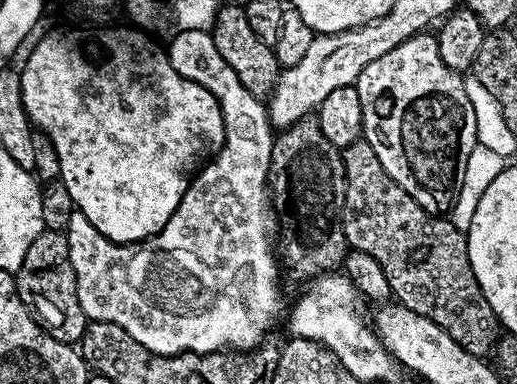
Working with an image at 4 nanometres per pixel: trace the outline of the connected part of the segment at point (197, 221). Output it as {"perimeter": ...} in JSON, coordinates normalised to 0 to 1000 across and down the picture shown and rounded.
{"perimeter":[[[342,81],[329,94],[331,122],[327,141],[335,180],[350,190],[366,211],[404,232],[412,253],[427,273],[427,305],[435,315],[435,367],[429,388],[368,469],[362,500],[350,513],[350,534],[327,565],[319,596],[311,596],[302,612],[279,622],[273,633],[221,633],[207,622],[193,602],[172,586],[159,555],[145,549],[128,596],[130,635],[133,638],[133,669],[141,690],[141,711],[149,721],[149,773],[157,784],[157,805],[168,818],[170,833],[188,841],[217,841],[234,846],[257,888],[280,898],[280,909],[294,914],[298,924],[352,924],[356,914],[379,914],[383,924],[395,924],[406,914],[445,909],[456,919],[476,919],[511,891],[516,859],[532,841],[532,818],[540,810],[540,727],[532,719],[532,685],[536,695],[536,664],[524,656],[524,609],[536,602],[536,560],[528,547],[526,521],[520,516],[520,458],[524,453],[524,375],[528,370],[528,333],[516,294],[515,276],[505,266],[503,250],[482,242],[466,211],[458,211],[458,190],[435,169],[435,148],[420,138],[420,117],[412,117],[412,96],[406,81]]]}

